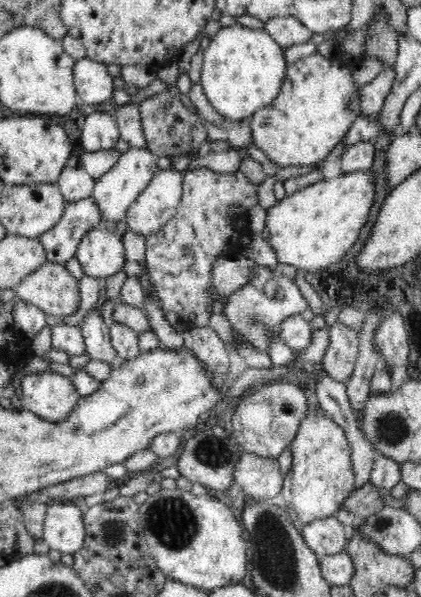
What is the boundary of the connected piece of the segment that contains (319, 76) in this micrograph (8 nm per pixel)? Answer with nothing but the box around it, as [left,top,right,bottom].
[250,51,361,168]

